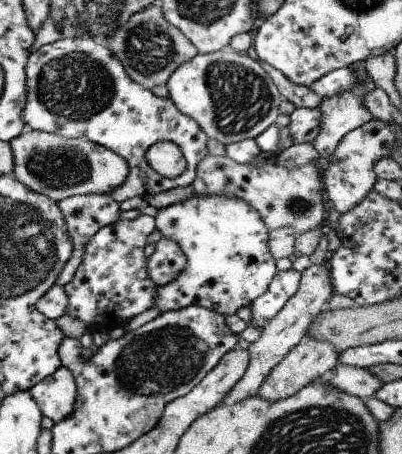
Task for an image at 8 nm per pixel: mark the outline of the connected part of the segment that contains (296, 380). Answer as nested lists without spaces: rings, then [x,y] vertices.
[[[311,338],[307,343],[299,342],[279,363],[269,372],[261,384],[258,394],[269,402],[279,401],[303,389],[308,383],[323,378],[338,364],[338,351],[328,341]]]

